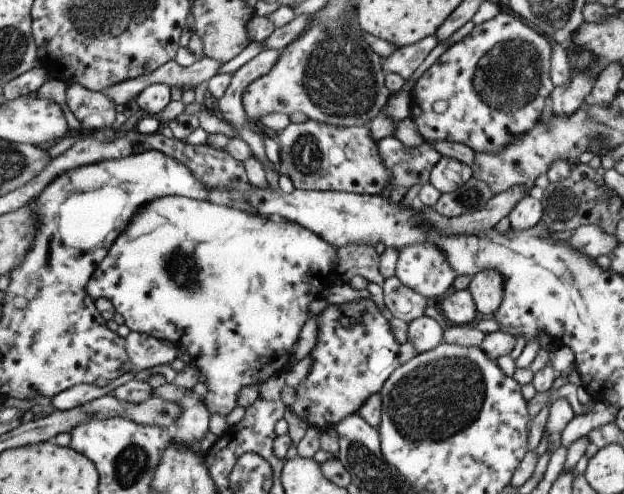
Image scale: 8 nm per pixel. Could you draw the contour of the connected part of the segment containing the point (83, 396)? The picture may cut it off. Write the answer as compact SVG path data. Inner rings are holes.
M127 371L113 379L108 385L98 387L92 384L78 384L69 387L67 390L62 390L54 397L50 398L50 403L55 410L67 410L82 405L83 403L91 402L93 399L99 398L104 394L112 393L112 391L129 380L133 379L135 371Z

